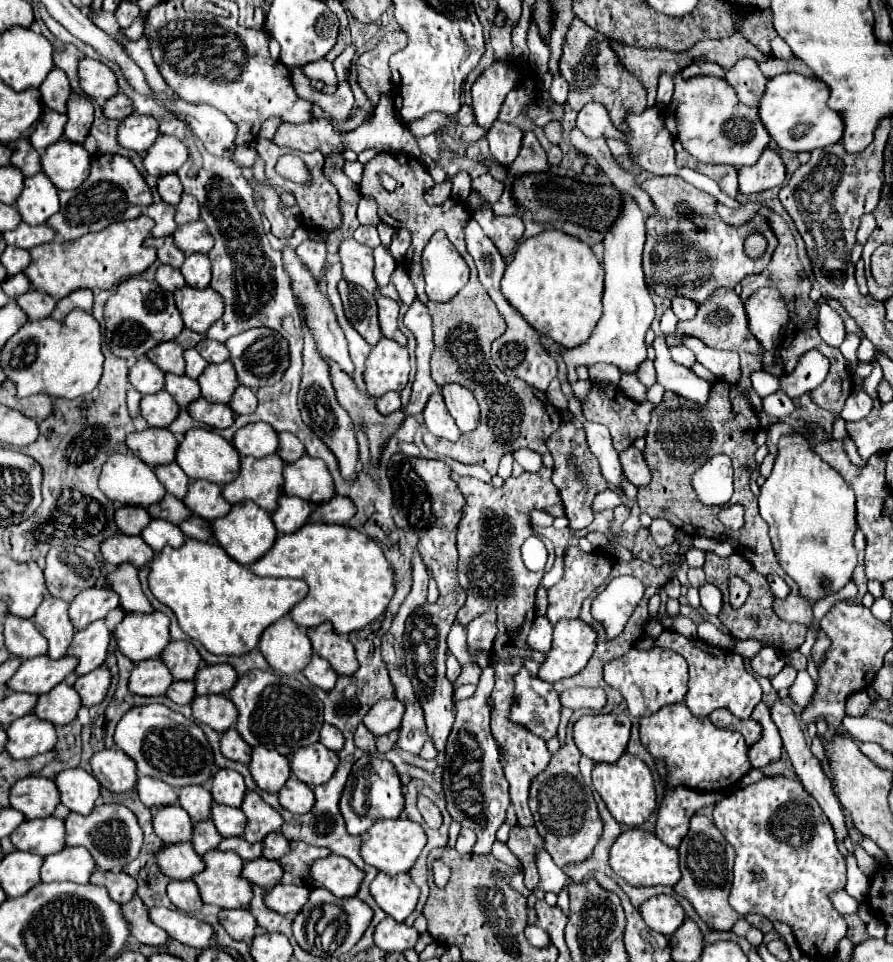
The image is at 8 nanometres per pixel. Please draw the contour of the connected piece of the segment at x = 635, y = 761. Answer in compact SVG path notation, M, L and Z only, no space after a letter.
M624 753L616 763L598 763L592 769L592 783L602 801L606 803L608 811L612 813L612 817L628 827L640 827L658 807L652 771L642 759L630 753Z

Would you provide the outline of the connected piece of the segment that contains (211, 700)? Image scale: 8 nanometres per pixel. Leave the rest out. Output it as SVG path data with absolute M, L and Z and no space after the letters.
M196 695L190 707L196 721L218 733L224 733L236 725L236 707L226 695Z

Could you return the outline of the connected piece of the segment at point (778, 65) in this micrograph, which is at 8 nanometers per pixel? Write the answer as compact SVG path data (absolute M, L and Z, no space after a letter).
M774 57L768 59L768 61L764 61L764 63L758 63L758 67L760 67L760 71L762 71L768 79L772 79L772 77L788 71L788 63L782 61L782 59L774 59Z

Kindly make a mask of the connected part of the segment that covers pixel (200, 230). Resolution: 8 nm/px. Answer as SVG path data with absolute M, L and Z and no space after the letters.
M204 221L180 225L172 237L174 237L176 247L180 251L184 251L186 255L192 255L192 253L204 253L206 255L212 249L212 235L208 235Z

